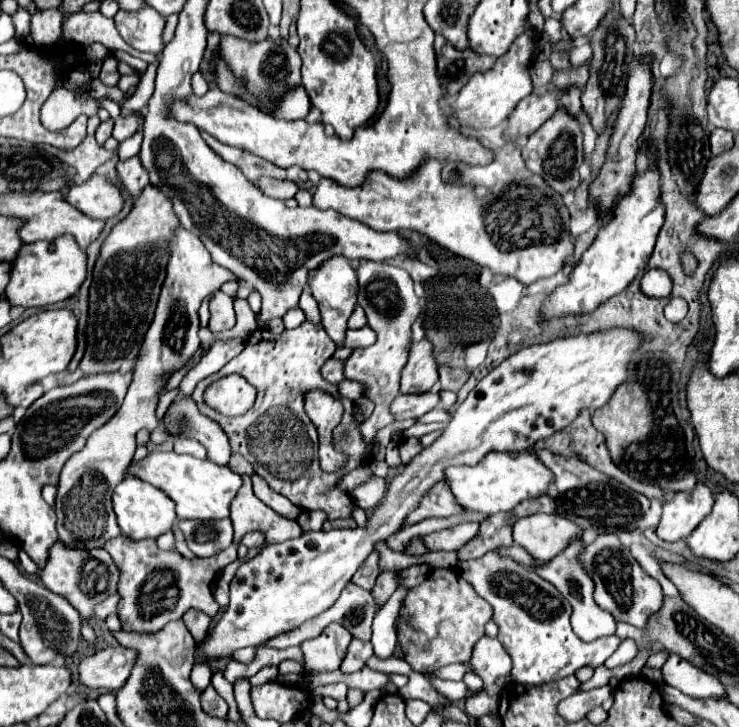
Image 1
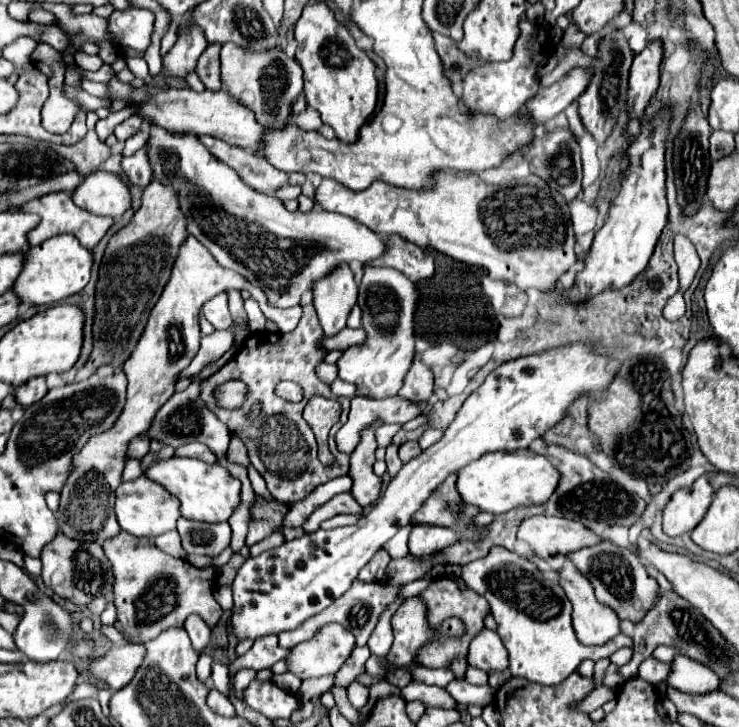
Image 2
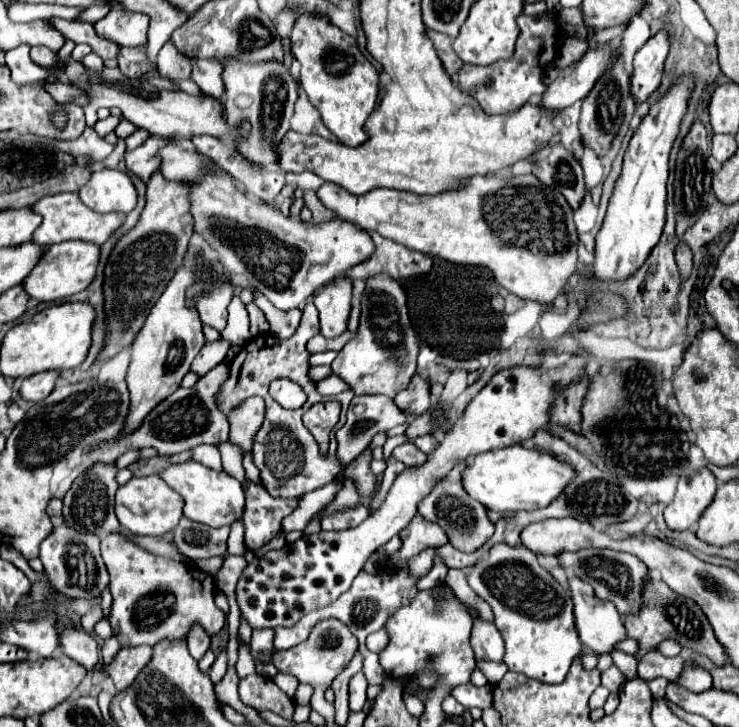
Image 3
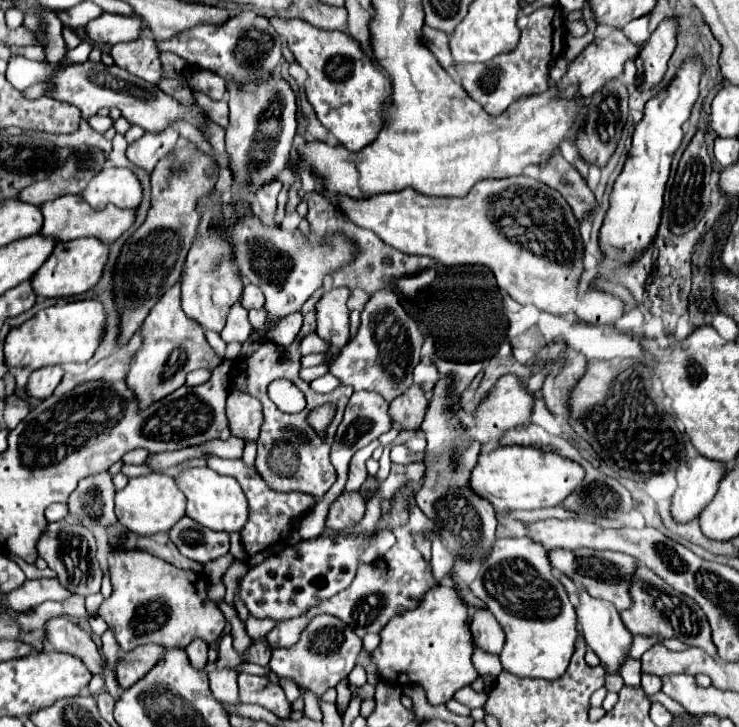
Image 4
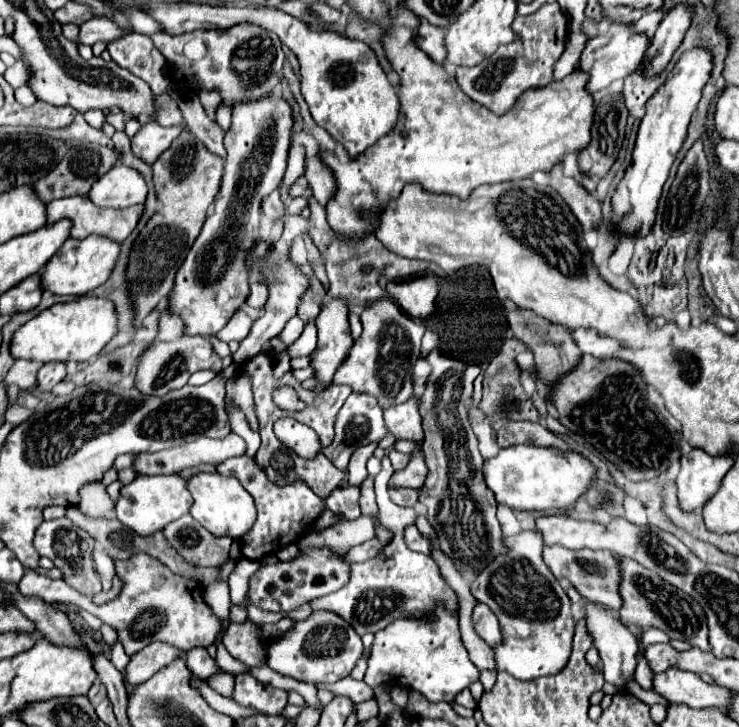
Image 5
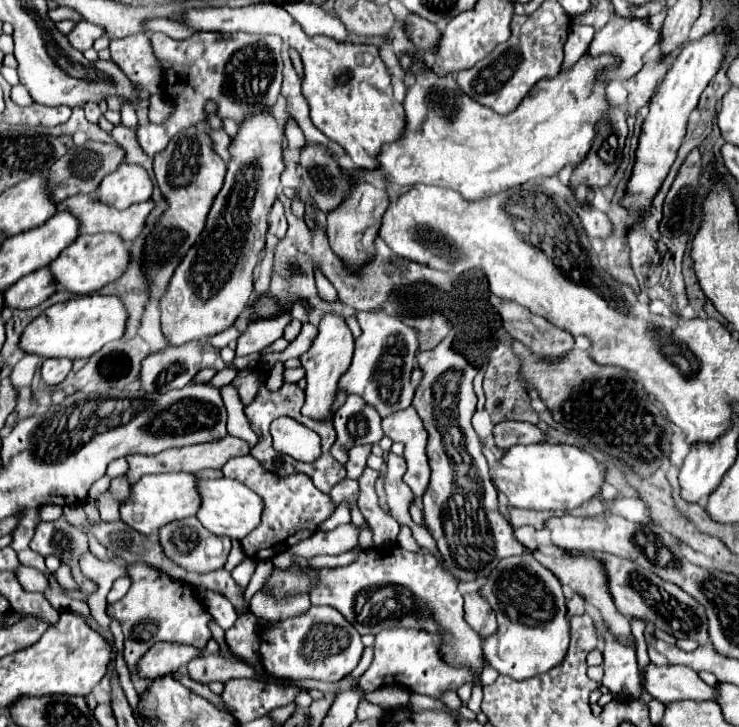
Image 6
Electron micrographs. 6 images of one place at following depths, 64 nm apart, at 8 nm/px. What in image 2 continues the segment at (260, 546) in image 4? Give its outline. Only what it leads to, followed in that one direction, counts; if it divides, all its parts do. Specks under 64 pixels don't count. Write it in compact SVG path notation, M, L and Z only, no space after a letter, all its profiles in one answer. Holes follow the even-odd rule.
M194 442L194 444L184 444L182 448L176 448L176 456L190 456L190 458L198 458L198 460L204 460L208 464L214 464L216 462L216 456L200 442ZM258 498L256 506L252 510L254 522L250 524L250 532L246 536L246 546L252 546L252 544L264 540L266 536L270 536L274 532L274 528L278 524L282 524L282 518L284 518L286 512L288 512L286 504L266 502L266 500Z

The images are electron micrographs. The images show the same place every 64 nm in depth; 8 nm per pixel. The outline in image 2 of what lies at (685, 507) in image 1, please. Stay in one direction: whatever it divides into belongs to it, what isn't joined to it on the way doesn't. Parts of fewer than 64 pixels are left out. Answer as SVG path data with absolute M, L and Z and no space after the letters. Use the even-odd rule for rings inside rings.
M700 476L692 488L682 488L672 494L672 500L664 508L662 530L666 536L682 536L692 532L706 516L712 504L712 486L706 476Z

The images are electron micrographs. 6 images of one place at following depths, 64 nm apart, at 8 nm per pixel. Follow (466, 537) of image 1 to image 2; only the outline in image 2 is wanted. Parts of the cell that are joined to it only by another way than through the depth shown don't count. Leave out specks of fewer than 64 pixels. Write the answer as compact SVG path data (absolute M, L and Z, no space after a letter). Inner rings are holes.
M418 524L408 538L408 546L412 554L432 554L456 542L458 542L458 534L452 528L430 526L430 524Z

